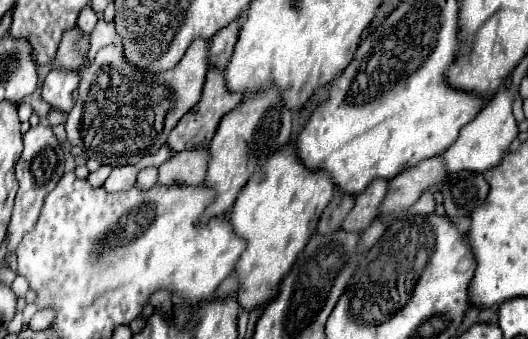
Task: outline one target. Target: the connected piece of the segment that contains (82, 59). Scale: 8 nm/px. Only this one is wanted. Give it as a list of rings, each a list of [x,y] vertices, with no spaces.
[[[72,28],[64,32],[58,54],[56,54],[56,66],[66,68],[66,70],[76,70],[80,72],[84,66],[88,66],[88,46],[90,46],[90,36],[82,34],[80,28]]]

